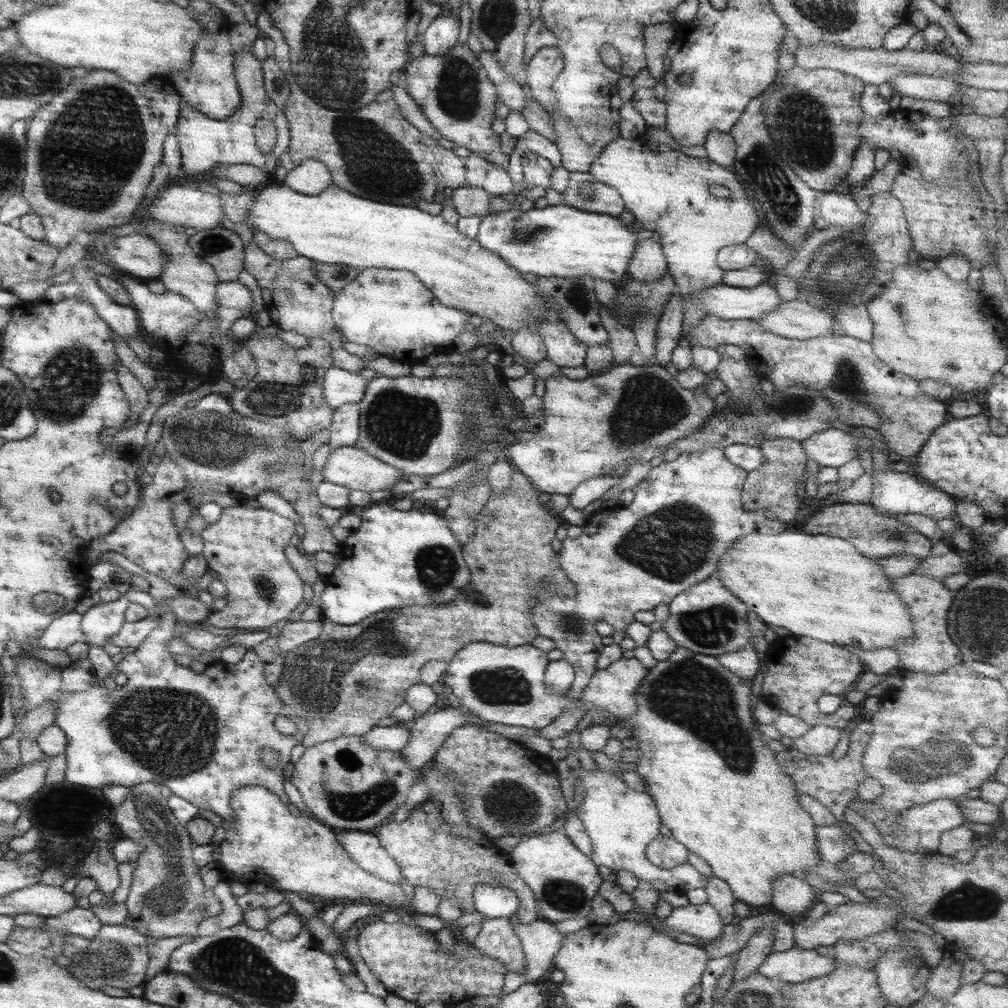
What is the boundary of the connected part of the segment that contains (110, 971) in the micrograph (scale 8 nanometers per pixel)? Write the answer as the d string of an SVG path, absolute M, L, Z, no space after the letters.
M125 924L102 925L94 938L89 938L86 950L75 954L71 960L75 967L69 967L69 973L80 982L86 982L84 986L92 990L104 986L129 990L134 986L142 985L146 978L149 961L146 935Z

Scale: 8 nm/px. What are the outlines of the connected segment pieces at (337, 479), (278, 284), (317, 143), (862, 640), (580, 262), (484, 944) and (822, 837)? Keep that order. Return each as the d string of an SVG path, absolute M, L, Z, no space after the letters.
M355 446L332 449L321 474L326 482L364 492L391 491L403 476L402 471Z
M252 241L245 245L244 270L254 276L262 292L264 308L279 330L296 332L305 337L323 338L330 343L334 367L354 371L365 368L365 362L344 349L343 336L335 327L332 317L335 293L322 284L312 270L312 261L303 256L283 260L273 259Z
M290 82L289 89L292 90L292 94L290 93L283 112L288 120L290 135L287 152L295 165L302 164L308 158L319 160L330 172L333 185L336 187L346 188L346 192L358 194L360 198L374 198L374 202L390 202L398 206L414 207L414 202L418 200L435 202L436 191L467 186L464 160L407 122L390 89L378 94L370 105L354 112L326 109L309 98L294 82Z
M800 530L744 536L720 557L715 570L720 584L750 606L750 610L766 624L782 626L798 636L860 650L892 648L894 644L915 636L909 608L896 596L892 579L884 573L874 559L859 554L850 542L833 535L810 535Z
M548 205L529 211L519 208L492 212L483 217L475 238L482 248L498 254L521 273L539 277L594 278L620 283L639 243L618 217L583 211L568 205Z
M507 918L486 919L471 944L481 953L500 961L508 971L524 973L525 964L530 961L522 950L521 939L515 933L513 924Z
M840 825L817 826L816 842L822 861L837 864L855 852L855 841Z

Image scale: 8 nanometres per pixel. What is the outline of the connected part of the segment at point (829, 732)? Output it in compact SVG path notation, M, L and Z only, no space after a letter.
M825 724L812 725L809 731L800 738L794 739L796 751L805 755L826 756L838 744L842 728L826 726Z

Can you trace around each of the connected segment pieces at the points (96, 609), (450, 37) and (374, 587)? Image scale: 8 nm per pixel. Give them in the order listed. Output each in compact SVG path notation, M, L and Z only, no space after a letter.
M120 594L118 599L112 602L99 602L84 613L81 628L85 642L103 648L124 626L125 610L130 603L126 594Z
M444 10L438 17L432 20L426 32L424 32L424 53L427 56L442 56L457 44L460 33L460 19L451 12Z
M382 501L368 506L362 512L360 528L352 531L346 542L338 545L342 564L325 578L326 589L322 592L319 605L322 619L344 626L355 625L383 610L412 605L436 607L437 604L449 604L456 600L458 591L468 588L471 570L466 567L463 546L450 532L445 517L426 514L418 508L416 504L416 508L402 512Z

